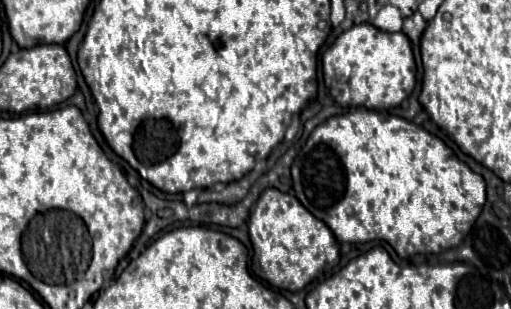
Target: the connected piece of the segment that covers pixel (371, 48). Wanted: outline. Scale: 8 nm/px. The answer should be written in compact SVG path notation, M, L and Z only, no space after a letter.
M368 22L366 24L356 24L350 30L342 32L338 36L338 40L330 46L330 50L326 50L324 56L322 56L324 84L328 84L330 96L342 108L350 108L350 106L364 106L368 110L394 108L410 94L410 90L412 90L410 86L414 86L414 80L416 80L414 72L416 72L416 62L414 62L412 48L410 48L410 42L408 42L406 34L404 32L386 34L386 32L374 28Z

